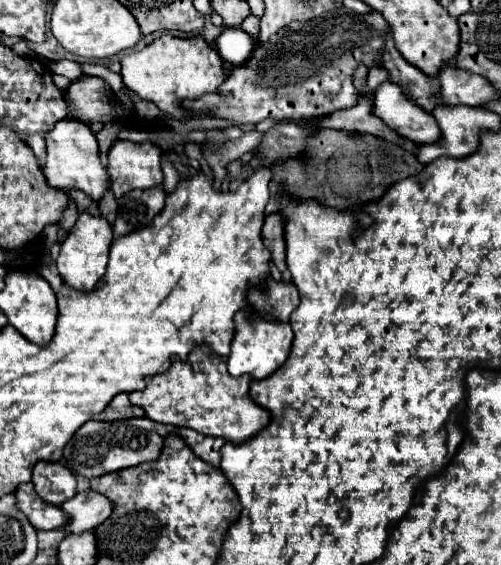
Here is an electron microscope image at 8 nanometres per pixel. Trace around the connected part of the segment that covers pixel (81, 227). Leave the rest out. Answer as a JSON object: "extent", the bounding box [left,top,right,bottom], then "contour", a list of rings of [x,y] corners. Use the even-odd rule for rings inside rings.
{"extent":[57,213,113,291],"contour":[[[81,213],[75,227],[69,231],[67,239],[61,243],[61,251],[57,257],[57,269],[63,283],[79,291],[91,291],[97,285],[97,281],[105,275],[111,241],[113,241],[113,231],[109,229],[109,223],[103,217]]]}

